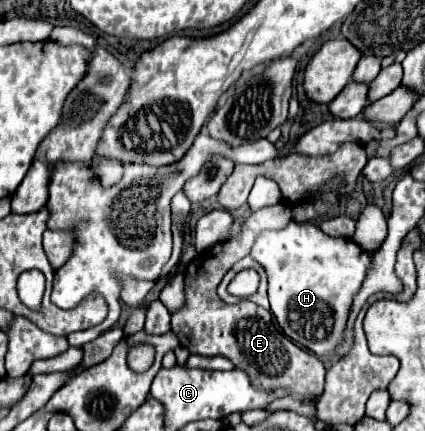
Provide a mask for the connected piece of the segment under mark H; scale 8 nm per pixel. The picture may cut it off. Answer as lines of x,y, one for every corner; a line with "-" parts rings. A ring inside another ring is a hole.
288,223
284,229
278,231
264,231
254,243
250,253
268,273
268,295
272,313
282,327
282,331
300,347
308,349
310,353
322,357
334,353
334,347
342,343
348,311
352,297
356,295
358,287
362,287
362,279
372,259
372,251
364,251
358,243
344,237
330,237
322,233
314,223

